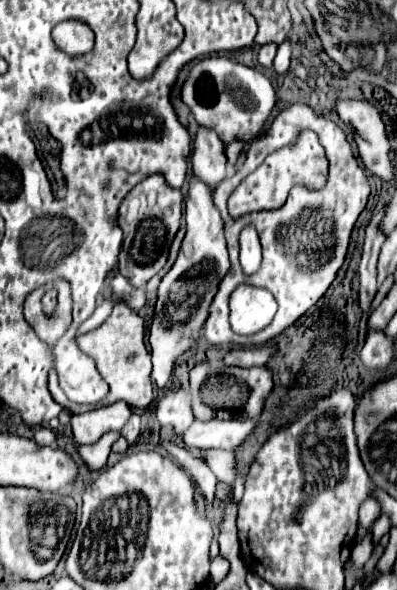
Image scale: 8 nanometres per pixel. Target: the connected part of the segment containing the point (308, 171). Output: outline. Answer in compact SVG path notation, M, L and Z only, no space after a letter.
M305 130L298 137L295 145L289 149L279 149L265 157L265 161L257 167L255 173L245 177L241 185L233 191L229 197L229 215L241 217L253 211L263 209L279 209L291 187L305 185L311 189L319 189L325 185L325 177L328 177L329 164L325 157L325 150L320 145L318 136L311 130Z

